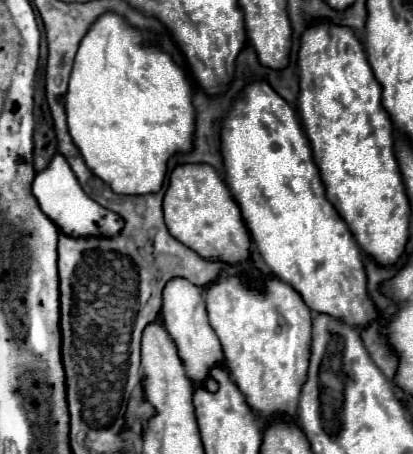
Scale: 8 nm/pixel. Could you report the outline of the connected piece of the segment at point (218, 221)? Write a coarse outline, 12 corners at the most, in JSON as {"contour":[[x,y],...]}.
{"contour":[[177,165],[165,225],[205,259],[247,263],[251,239],[225,181]]}

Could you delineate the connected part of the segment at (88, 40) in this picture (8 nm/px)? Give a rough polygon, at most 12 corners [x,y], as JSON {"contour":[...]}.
{"contour":[[115,13],[83,37],[69,133],[115,193],[189,151],[191,81]]}

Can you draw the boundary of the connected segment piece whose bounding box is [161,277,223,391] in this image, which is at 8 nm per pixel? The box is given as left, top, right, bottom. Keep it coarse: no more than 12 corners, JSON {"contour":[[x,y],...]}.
{"contour":[[183,277],[163,287],[161,319],[193,383],[215,391],[223,361],[205,291]]}

